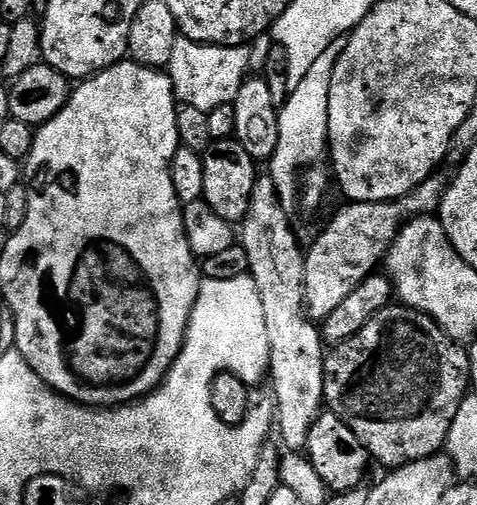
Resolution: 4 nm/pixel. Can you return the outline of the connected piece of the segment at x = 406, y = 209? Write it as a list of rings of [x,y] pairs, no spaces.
[[[441,175],[430,177],[420,187],[398,201],[351,201],[343,204],[343,209],[326,225],[326,230],[314,241],[314,246],[306,253],[304,267],[304,287],[302,304],[311,321],[325,321],[364,279],[379,268],[390,244],[398,238],[398,230],[407,221],[427,215],[434,215],[441,210],[442,197],[446,193],[448,181]]]

